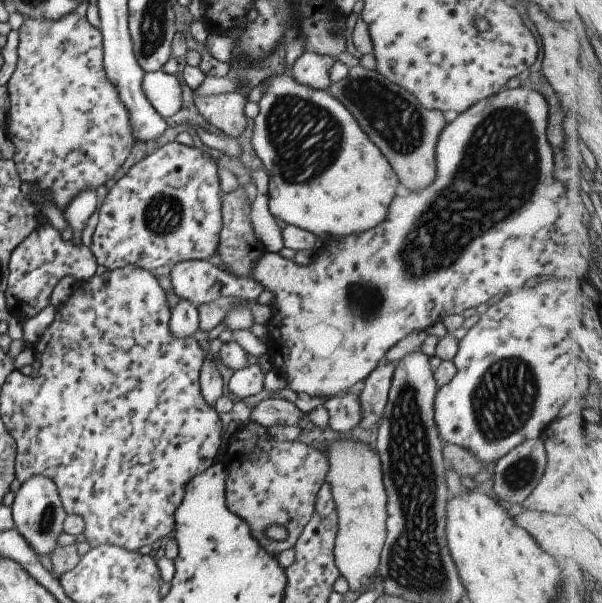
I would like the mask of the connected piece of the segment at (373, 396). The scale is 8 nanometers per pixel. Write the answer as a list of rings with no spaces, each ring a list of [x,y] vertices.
[[[394,362],[380,364],[364,382],[364,388],[360,392],[360,404],[362,408],[362,423],[364,430],[370,430],[376,426],[382,418],[386,402],[388,402],[389,390],[396,365]]]

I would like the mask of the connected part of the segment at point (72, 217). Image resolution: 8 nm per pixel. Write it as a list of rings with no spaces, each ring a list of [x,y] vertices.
[[[82,190],[78,192],[72,202],[66,206],[63,212],[64,219],[72,226],[72,243],[80,247],[82,230],[86,227],[88,219],[96,209],[96,190]]]

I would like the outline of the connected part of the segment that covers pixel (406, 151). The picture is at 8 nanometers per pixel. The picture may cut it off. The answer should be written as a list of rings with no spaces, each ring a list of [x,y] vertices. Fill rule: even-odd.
[[[361,65],[349,70],[346,78],[331,83],[329,93],[348,108],[368,138],[388,158],[394,172],[398,172],[400,186],[407,190],[428,188],[436,178],[436,144],[446,121],[442,112],[422,106],[410,92],[390,82],[378,71]]]

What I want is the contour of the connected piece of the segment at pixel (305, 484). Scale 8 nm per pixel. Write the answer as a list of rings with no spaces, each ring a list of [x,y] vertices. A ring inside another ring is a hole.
[[[250,420],[243,426],[235,427],[230,433],[222,462],[226,464],[226,472],[228,472],[225,490],[226,506],[248,524],[252,536],[258,540],[258,544],[262,546],[264,552],[279,555],[284,550],[295,546],[304,526],[310,522],[310,518],[314,514],[318,492],[325,483],[324,478],[328,474],[330,464],[322,451],[311,444],[296,441],[278,442],[272,438],[268,429]],[[273,524],[286,528],[286,539],[276,541],[267,537],[265,530]]]

